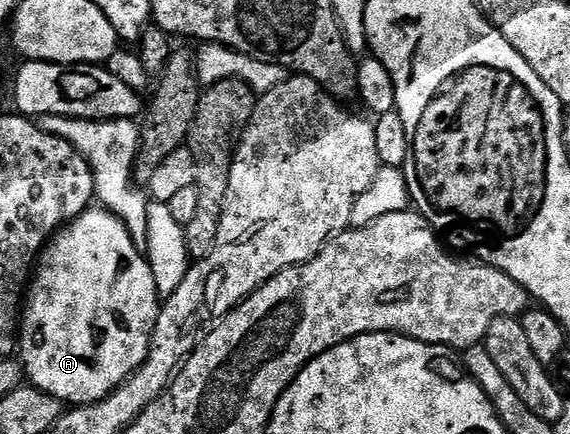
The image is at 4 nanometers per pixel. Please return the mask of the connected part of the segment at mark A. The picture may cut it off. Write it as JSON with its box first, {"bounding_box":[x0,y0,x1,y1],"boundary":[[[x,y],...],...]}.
{"bounding_box":[17,207,161,407],"boundary":[[[92,207],[86,213],[68,221],[50,238],[49,244],[37,258],[37,264],[33,269],[33,280],[30,282],[31,290],[26,290],[25,304],[21,309],[21,324],[17,329],[17,353],[21,358],[21,364],[25,370],[25,377],[34,388],[40,389],[43,393],[53,395],[59,401],[71,407],[91,405],[94,401],[103,401],[113,392],[120,383],[127,380],[136,369],[143,363],[147,352],[148,342],[144,340],[145,335],[150,334],[153,328],[153,318],[161,304],[160,298],[155,292],[155,280],[151,265],[147,262],[146,256],[139,253],[126,229],[125,223],[114,214],[103,207]]]}

